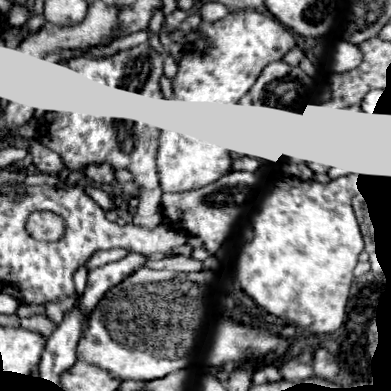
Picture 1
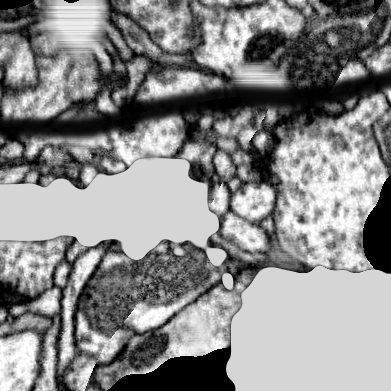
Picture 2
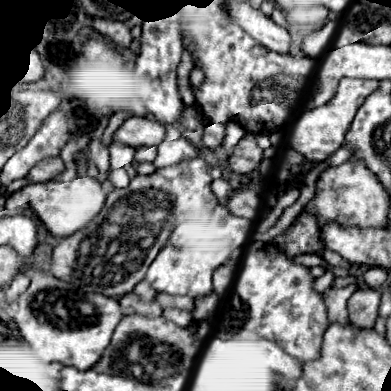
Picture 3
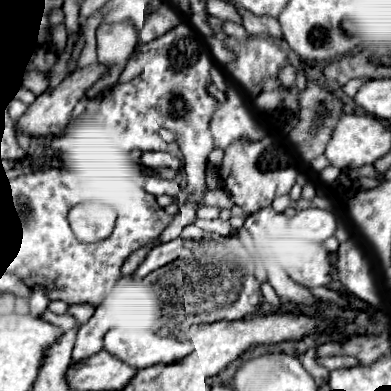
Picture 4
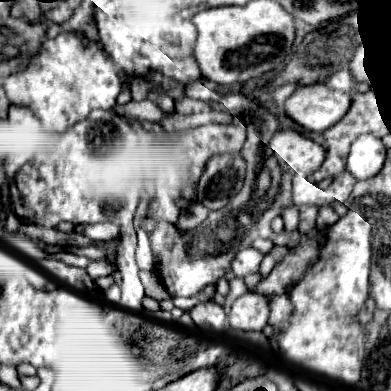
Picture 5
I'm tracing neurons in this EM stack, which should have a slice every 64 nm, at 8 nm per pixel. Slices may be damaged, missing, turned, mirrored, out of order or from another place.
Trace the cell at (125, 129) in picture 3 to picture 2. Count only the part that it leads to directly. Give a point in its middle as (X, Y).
(255, 201)

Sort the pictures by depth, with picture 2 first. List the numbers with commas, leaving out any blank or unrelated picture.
2, 1, 4, 5, 3

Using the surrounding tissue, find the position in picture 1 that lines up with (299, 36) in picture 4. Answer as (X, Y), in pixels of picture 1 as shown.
(294, 16)

